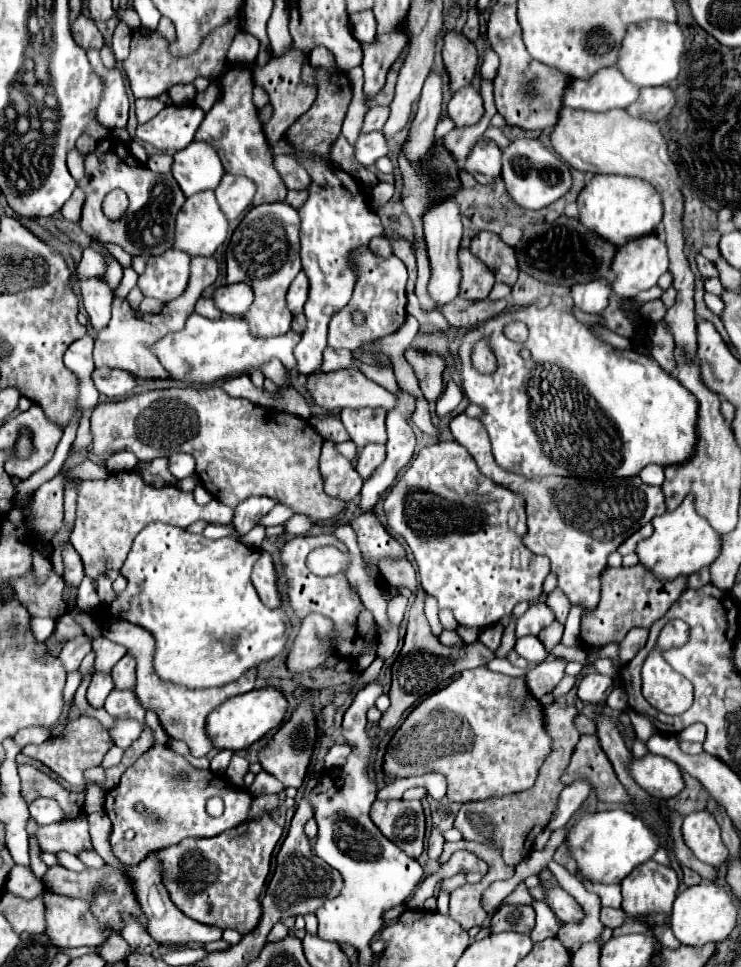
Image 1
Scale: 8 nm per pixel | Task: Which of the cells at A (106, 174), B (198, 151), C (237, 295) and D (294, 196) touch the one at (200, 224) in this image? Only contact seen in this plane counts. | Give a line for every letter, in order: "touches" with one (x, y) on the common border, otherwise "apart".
A: touches (174, 222)
B: touches (200, 191)
C: apart
D: apart

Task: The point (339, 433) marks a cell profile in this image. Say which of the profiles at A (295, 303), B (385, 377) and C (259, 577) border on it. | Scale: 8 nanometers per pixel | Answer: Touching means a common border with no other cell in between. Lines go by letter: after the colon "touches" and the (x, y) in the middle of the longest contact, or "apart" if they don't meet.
A: apart
B: apart
C: apart

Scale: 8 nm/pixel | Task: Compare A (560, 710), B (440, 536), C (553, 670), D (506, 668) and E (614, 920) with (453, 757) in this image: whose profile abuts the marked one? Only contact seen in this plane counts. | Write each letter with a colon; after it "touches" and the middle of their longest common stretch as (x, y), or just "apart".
A: touches (537, 773)
B: apart
C: touches (528, 690)
D: touches (504, 673)
E: apart

